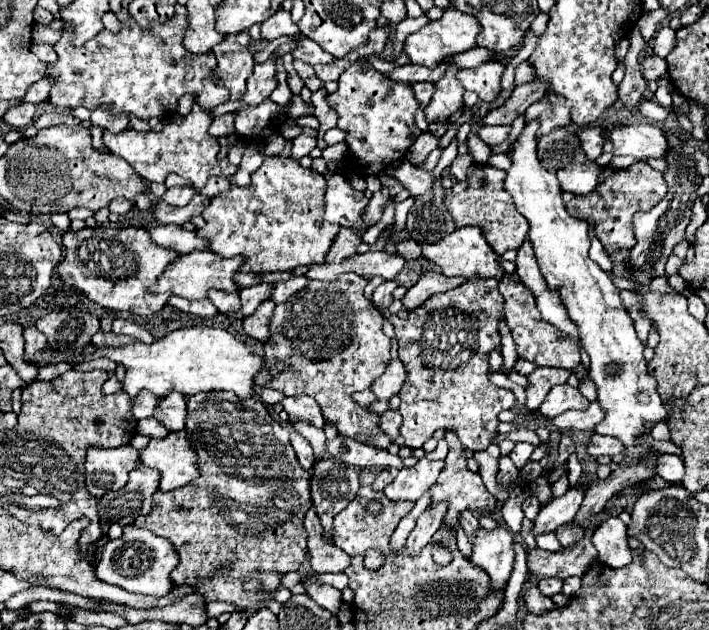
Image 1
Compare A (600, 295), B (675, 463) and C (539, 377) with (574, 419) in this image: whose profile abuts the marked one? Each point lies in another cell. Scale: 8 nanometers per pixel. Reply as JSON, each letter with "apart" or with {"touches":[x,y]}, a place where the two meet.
{"A":{"touches":[604,416]},"B":"apart","C":"apart"}

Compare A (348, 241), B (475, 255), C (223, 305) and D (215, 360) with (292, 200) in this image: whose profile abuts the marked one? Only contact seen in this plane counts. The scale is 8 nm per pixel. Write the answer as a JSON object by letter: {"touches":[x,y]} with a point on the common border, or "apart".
{"A":{"touches":[332,244]},"B":"apart","C":"apart","D":"apart"}

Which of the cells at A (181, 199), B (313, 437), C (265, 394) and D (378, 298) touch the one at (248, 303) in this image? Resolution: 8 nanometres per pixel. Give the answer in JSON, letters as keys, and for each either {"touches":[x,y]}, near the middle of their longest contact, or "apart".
{"A":"apart","B":"apart","C":"apart","D":"apart"}

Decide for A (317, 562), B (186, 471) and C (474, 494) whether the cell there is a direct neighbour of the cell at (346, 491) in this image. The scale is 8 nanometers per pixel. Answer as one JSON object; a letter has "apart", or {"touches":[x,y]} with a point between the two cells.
{"A":{"touches":[320,524]},"B":"apart","C":"apart"}

